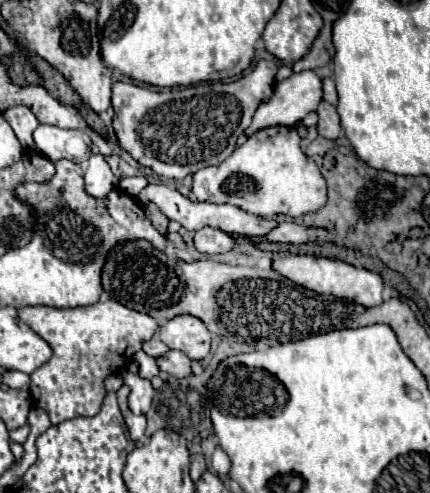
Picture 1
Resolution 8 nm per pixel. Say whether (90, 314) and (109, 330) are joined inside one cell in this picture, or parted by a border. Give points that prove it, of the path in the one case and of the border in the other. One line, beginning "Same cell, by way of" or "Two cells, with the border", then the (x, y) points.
Same cell, by way of (94, 323)

